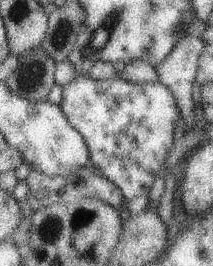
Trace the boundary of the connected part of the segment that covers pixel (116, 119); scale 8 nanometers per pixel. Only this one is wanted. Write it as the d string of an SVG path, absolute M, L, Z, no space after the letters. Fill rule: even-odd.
M87 73L78 75L70 84L64 85L62 90L64 98L59 108L62 108L66 120L70 120L70 126L82 134L93 169L102 171L103 176L106 176L114 186L118 186L126 201L147 195L173 148L174 128L181 118L180 108L170 88L166 88L160 82L135 84L118 76L107 81L94 80Z

